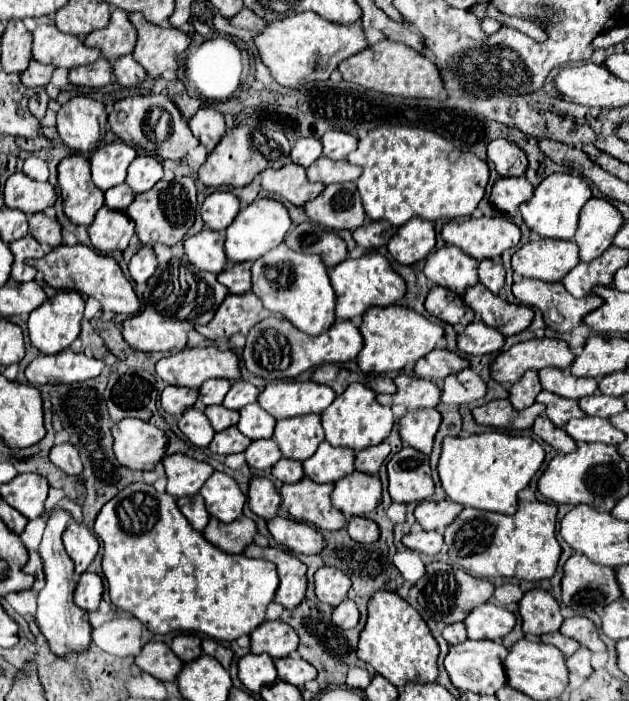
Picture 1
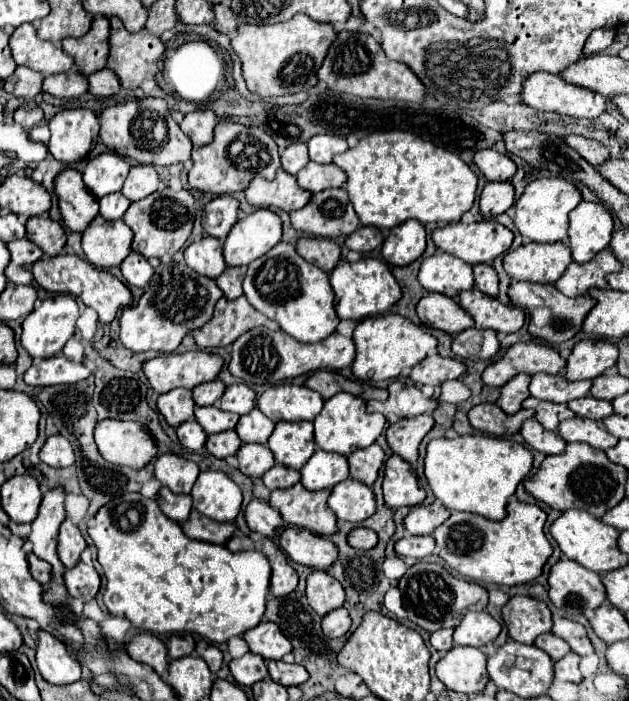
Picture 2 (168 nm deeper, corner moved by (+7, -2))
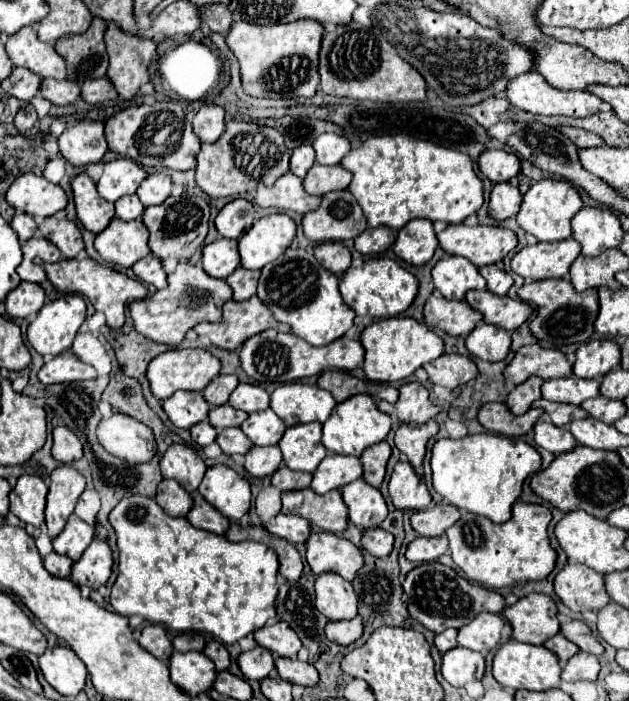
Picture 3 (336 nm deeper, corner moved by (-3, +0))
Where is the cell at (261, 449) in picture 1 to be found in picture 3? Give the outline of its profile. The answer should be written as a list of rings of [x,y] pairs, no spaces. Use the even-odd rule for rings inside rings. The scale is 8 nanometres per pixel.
[[[252,446],[246,454],[246,470],[256,476],[270,476],[282,464],[282,452],[278,446]]]

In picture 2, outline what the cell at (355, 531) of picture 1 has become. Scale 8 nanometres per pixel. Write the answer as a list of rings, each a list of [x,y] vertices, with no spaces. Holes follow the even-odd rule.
[[[354,528],[348,534],[348,544],[356,550],[370,550],[378,544],[378,534],[368,528]]]

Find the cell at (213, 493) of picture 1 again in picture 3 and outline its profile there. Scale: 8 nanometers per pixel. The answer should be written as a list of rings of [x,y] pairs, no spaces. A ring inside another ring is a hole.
[[[216,464],[208,468],[198,492],[230,520],[238,520],[250,510],[250,484],[228,466]]]

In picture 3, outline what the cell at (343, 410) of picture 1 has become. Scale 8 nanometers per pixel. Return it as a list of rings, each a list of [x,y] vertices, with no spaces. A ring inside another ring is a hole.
[[[356,394],[334,406],[330,418],[324,422],[322,444],[326,446],[326,450],[330,450],[334,454],[360,456],[364,448],[384,440],[388,432],[390,432],[390,416],[378,410],[378,406],[370,394]]]

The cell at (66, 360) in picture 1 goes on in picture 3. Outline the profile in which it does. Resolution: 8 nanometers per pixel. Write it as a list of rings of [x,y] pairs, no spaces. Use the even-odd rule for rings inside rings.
[[[62,352],[60,356],[54,356],[50,362],[44,362],[44,366],[38,372],[38,380],[42,384],[58,384],[58,382],[76,382],[76,380],[92,380],[96,378],[96,370],[82,362],[74,352]]]

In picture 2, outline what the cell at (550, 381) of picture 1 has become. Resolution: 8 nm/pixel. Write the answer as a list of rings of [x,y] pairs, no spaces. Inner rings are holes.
[[[536,374],[530,382],[530,396],[538,400],[548,402],[560,402],[568,404],[574,398],[584,398],[590,394],[590,380],[584,382],[570,382],[562,374],[550,376],[550,374]]]

